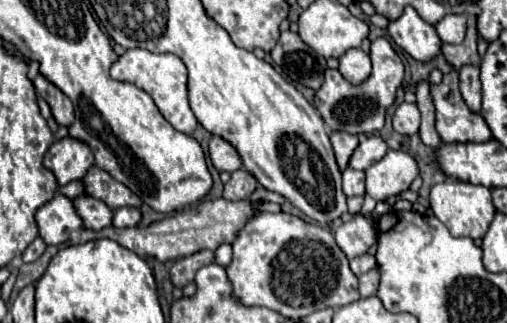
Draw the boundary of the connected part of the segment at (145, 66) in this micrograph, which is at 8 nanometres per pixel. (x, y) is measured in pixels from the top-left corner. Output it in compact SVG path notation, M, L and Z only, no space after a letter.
M128 49L124 55L118 57L118 61L112 65L110 69L110 75L118 81L124 81L124 83L132 83L136 87L140 87L142 91L146 91L156 107L160 109L162 117L176 129L176 131L182 131L186 135L190 135L196 125L198 125L198 119L196 115L192 113L190 105L188 105L188 91L186 91L186 81L188 81L188 75L186 75L186 67L184 63L180 61L180 57L176 57L174 53L150 53L146 49Z

